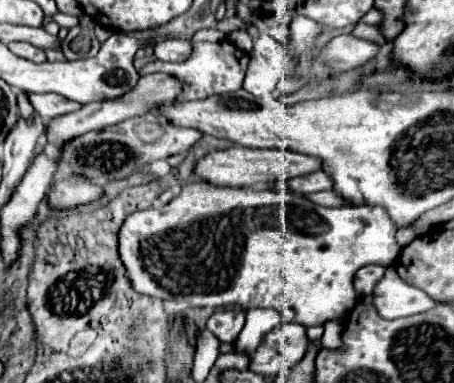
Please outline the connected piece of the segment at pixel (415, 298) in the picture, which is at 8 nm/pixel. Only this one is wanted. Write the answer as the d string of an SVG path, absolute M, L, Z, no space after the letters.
M390 266L374 288L374 306L382 318L404 318L428 312L436 302L424 290L400 280Z

